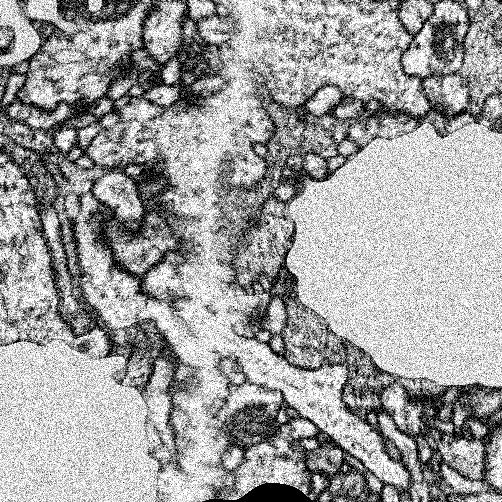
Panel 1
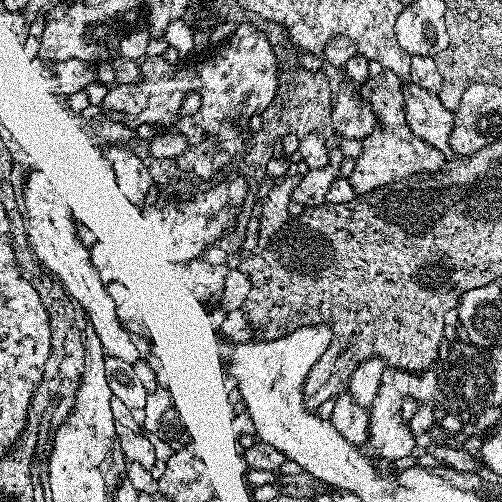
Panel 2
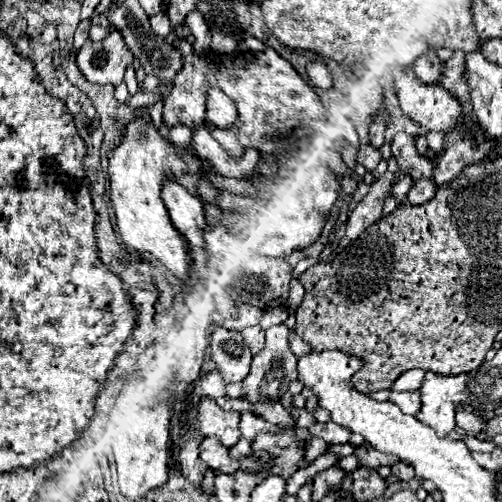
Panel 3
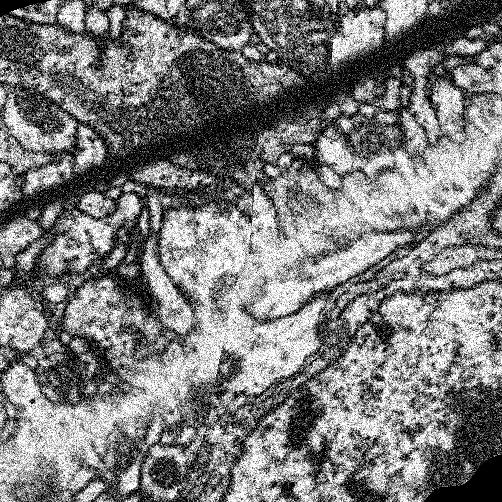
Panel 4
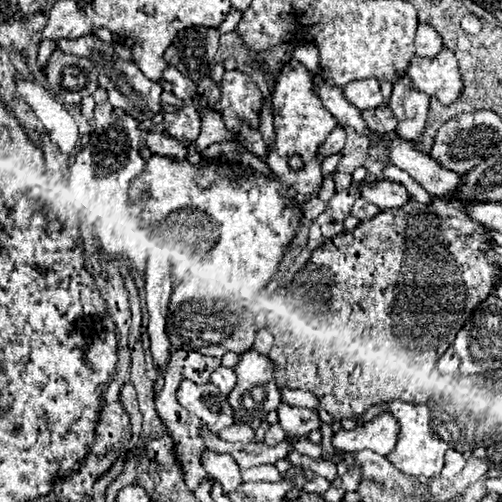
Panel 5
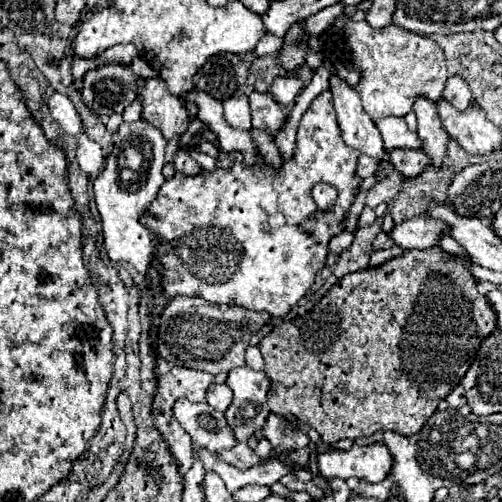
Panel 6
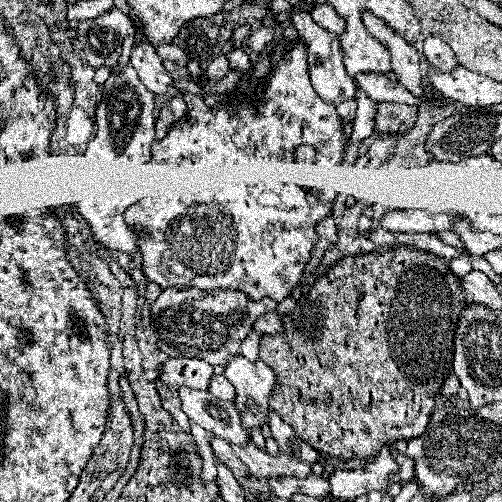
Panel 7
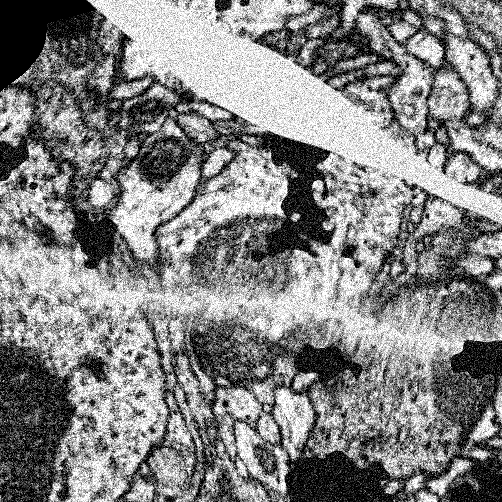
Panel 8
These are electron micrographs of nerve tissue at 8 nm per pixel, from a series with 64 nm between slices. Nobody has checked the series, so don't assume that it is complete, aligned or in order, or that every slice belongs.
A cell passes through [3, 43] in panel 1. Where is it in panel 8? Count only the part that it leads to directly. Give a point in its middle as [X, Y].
[111, 33]

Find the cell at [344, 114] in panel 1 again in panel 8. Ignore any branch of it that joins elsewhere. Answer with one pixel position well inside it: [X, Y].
[459, 170]

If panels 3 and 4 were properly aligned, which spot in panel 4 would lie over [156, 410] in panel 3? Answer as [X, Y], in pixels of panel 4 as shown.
[477, 223]

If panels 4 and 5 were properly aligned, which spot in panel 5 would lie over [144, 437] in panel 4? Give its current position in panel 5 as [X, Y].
[105, 79]

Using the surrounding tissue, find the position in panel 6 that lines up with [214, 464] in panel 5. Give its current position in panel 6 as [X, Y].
[202, 482]

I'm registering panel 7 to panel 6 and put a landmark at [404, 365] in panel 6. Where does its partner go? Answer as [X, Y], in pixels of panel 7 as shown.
[398, 360]

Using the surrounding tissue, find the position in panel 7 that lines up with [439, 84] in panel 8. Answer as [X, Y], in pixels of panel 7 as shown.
[353, 50]

